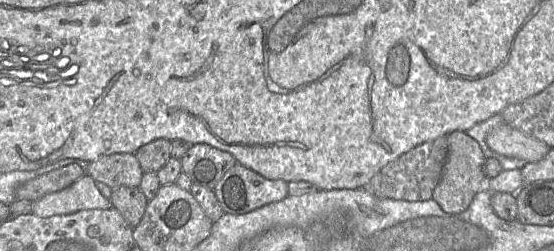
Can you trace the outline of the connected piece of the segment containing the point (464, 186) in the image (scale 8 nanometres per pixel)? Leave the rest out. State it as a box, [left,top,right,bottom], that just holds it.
[432,131,488,214]

